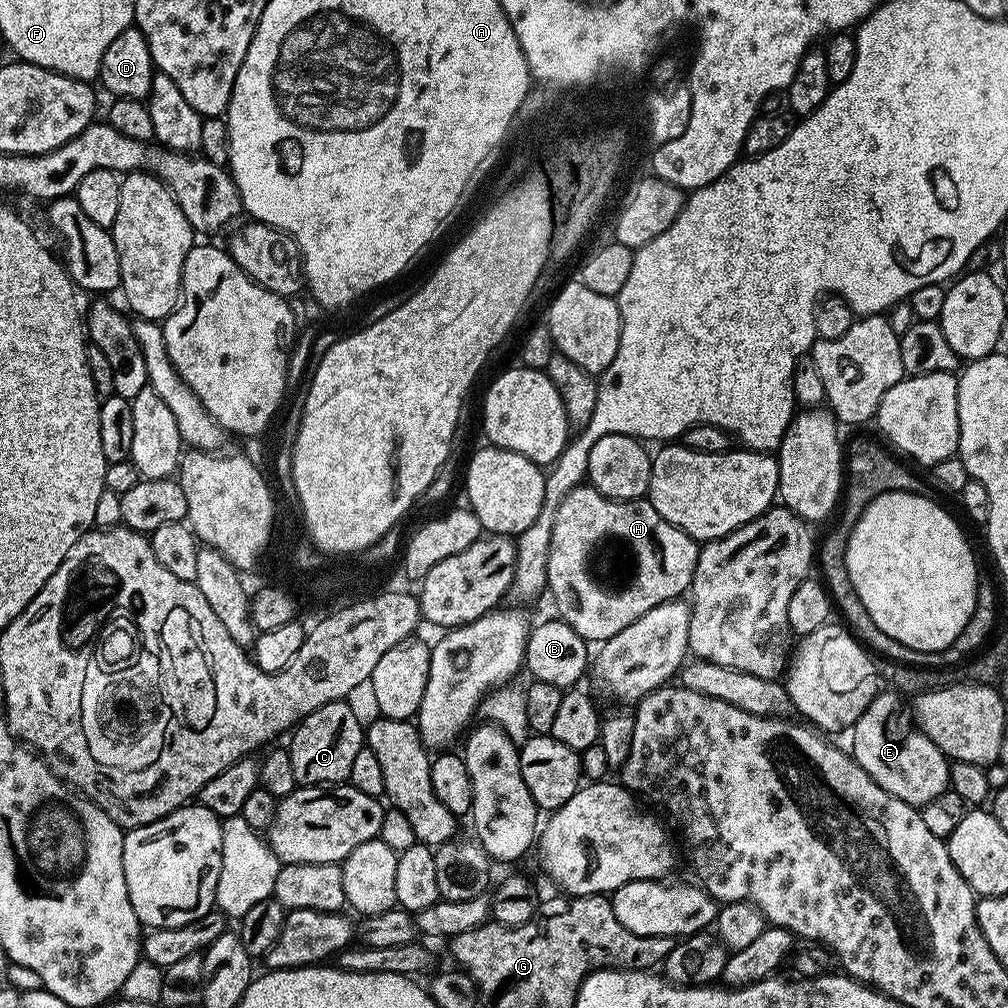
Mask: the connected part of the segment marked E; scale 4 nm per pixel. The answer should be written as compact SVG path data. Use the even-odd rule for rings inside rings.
M892 690L881 691L874 697L862 718L850 729L850 755L886 794L894 794L894 798L921 809L949 790L950 760L923 732L912 726L907 728L900 721L899 699L901 697Z

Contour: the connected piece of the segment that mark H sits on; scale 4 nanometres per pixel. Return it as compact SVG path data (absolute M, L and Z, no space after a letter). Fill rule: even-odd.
M587 483L579 484L562 498L554 514L554 530L550 534L550 554L546 574L546 592L556 603L559 619L566 621L582 639L603 642L614 638L618 630L626 630L630 622L638 622L646 610L662 606L662 602L681 599L691 589L694 566L701 545L678 526L666 522L651 500L611 500Z

